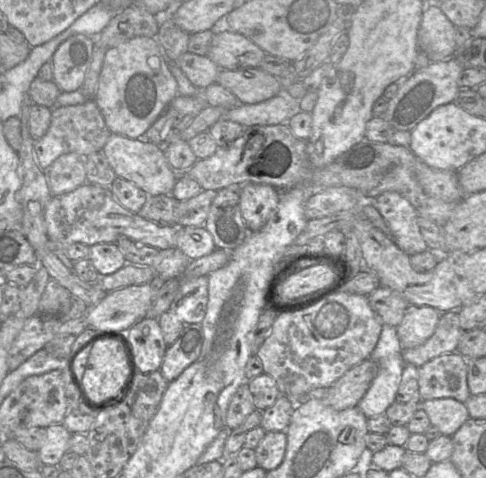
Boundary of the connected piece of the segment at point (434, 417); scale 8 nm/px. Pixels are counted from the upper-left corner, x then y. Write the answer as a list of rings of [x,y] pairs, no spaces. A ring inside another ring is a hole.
[[[453,398],[422,400],[421,408],[442,435],[452,436],[468,419],[466,404]]]

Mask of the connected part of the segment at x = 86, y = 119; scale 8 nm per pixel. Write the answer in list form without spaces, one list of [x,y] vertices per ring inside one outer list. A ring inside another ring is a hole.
[[[87,99],[78,105],[53,108],[47,132],[34,141],[36,160],[39,166],[46,171],[63,154],[77,153],[86,158],[94,152],[102,151],[111,134],[94,99]]]

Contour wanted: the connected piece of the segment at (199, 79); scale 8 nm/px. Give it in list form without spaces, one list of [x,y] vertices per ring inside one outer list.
[[[186,52],[179,59],[179,67],[191,83],[200,90],[204,90],[216,83],[220,67],[208,56]]]

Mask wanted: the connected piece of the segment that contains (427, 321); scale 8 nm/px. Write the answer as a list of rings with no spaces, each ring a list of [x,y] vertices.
[[[409,305],[401,323],[396,327],[402,350],[426,342],[434,333],[440,314],[430,306]]]

